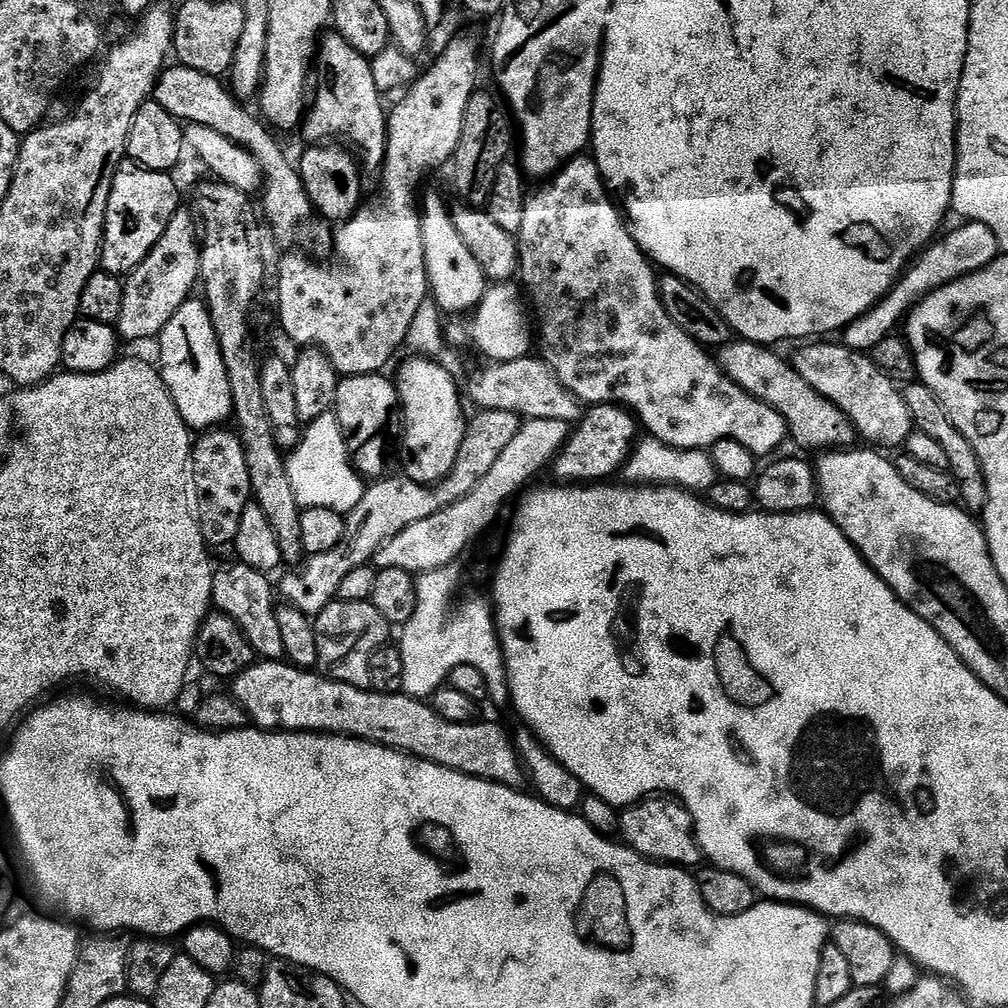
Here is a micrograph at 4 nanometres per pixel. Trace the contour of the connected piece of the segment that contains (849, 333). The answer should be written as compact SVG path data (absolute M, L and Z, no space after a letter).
M973 220L961 223L961 225L961 228L956 228L953 232L945 231L939 239L929 244L923 252L917 255L907 271L897 280L891 292L880 300L876 307L871 308L843 329L842 343L845 348L865 354L871 353L872 348L878 346L878 342L882 342L882 338L893 335L899 329L896 328L899 324L901 327L908 313L928 293L946 286L952 280L962 278L966 274L974 274L990 266L990 262L1001 255L1000 246L994 238L994 230L990 230L990 226Z

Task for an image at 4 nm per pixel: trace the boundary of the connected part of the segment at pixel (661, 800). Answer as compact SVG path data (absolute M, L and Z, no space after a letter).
M656 794L645 798L631 808L620 812L620 827L618 829L623 843L627 844L640 856L654 860L657 864L671 864L677 868L695 869L696 863L701 863L700 844L696 841L696 824L688 809L675 798L664 794Z

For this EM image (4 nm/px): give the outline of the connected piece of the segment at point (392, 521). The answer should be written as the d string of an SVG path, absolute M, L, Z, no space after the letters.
M480 410L475 414L477 415L476 417L471 417L468 420L468 429L462 438L462 446L458 450L458 458L445 480L439 480L434 485L419 484L403 474L397 474L397 476L388 474L375 482L369 483L364 489L358 506L354 506L352 512L349 512L346 516L342 542L338 542L338 546L334 546L334 550L326 550L326 554L308 556L299 565L298 570L289 571L292 573L281 584L278 584L278 592L282 597L283 603L294 605L298 610L305 612L307 616L313 618L319 616L322 610L326 610L328 604L337 599L338 586L346 578L346 574L350 574L350 570L358 570L365 567L369 562L375 561L376 551L386 542L390 542L390 538L402 534L402 530L406 530L406 526L414 526L414 522L422 522L422 518L430 518L434 514L441 512L446 506L466 498L470 494L470 490L474 490L474 486L478 486L478 482L482 482L482 478L486 478L486 474L490 474L490 469L494 467L494 462L498 462L502 450L506 450L506 446L510 446L510 441L514 439L514 434L518 434L522 423L521 417L517 416L515 412Z

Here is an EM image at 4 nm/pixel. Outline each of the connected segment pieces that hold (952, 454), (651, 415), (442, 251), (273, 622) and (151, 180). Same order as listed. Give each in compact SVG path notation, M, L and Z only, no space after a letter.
M913 382L903 385L902 391L906 406L912 415L913 425L919 431L930 434L930 438L935 438L942 446L942 450L946 450L948 471L952 473L952 479L958 482L958 496L961 501L964 499L962 501L963 507L972 514L983 513L986 495L984 490L984 471L976 453L975 443L969 436L962 434L962 430L958 430L958 426L954 426L954 422L950 422L942 402L938 402L934 390L930 390L919 382Z
M581 154L579 156L573 156L571 160L568 161L567 164L564 165L563 168L560 169L559 172L555 173L547 181L548 184L545 188L540 188L536 193L529 195L526 199L526 210L522 213L522 230L518 233L518 243L520 246L520 266L518 269L518 280L522 285L523 295L526 297L527 303L530 305L531 315L534 317L534 328L538 333L538 348L540 344L540 352L539 355L542 357L545 364L550 365L552 368L552 373L558 378L558 382L562 382L562 386L571 396L576 397L577 400L580 401L581 404L585 406L591 406L594 404L619 404L628 409L629 412L633 413L638 421L639 427L641 429L644 428L649 437L655 438L663 442L663 444L669 444L672 448L698 448L701 450L711 449L712 445L719 442L722 439L732 439L734 442L741 443L742 446L746 448L746 450L753 453L756 458L762 458L762 456L771 457L773 454L771 452L776 452L780 447L783 446L784 440L789 439L788 435L788 427L786 426L786 422L782 418L782 414L778 414L778 410L774 410L770 406L766 406L766 402L758 402L758 398L754 398L750 394L746 394L746 390L742 390L742 386L738 386L734 383L729 376L725 376L724 371L720 368L717 357L713 355L711 351L705 345L700 344L694 338L690 338L690 334L686 334L686 330L682 330L682 326L678 326L672 321L670 318L670 314L666 314L666 306L662 306L662 298L660 297L660 288L658 285L658 272L654 267L651 260L645 256L644 251L638 246L638 242L632 237L632 233L630 231L629 225L626 223L625 217L622 215L621 209L619 207L616 208L611 204L608 199L610 199L610 193L607 188L604 186L604 179L600 176L600 171L598 170L598 166L596 165L596 161L592 159L591 155Z
M440 196L423 197L420 214L422 226L422 242L426 250L426 270L428 271L428 287L430 296L436 301L441 313L464 312L475 309L486 289L486 281L482 274L482 266L474 262L474 254L466 250L466 242L454 230L454 222L449 205L444 205Z
M232 562L229 568L224 568L215 573L212 577L212 602L217 612L224 612L233 622L240 627L240 632L248 640L253 653L261 661L285 659L284 647L282 646L282 633L278 631L278 618L276 610L278 607L278 596L274 591L274 584L271 584L269 577L263 572L254 570L250 566L239 562Z
M131 162L121 164L112 183L106 206L104 242L100 246L99 267L112 276L127 277L129 272L133 272L148 257L150 250L154 250L158 238L166 234L166 226L170 226L170 218L174 218L174 214L181 207L180 200L182 200L182 194L175 188L169 173L146 170Z

